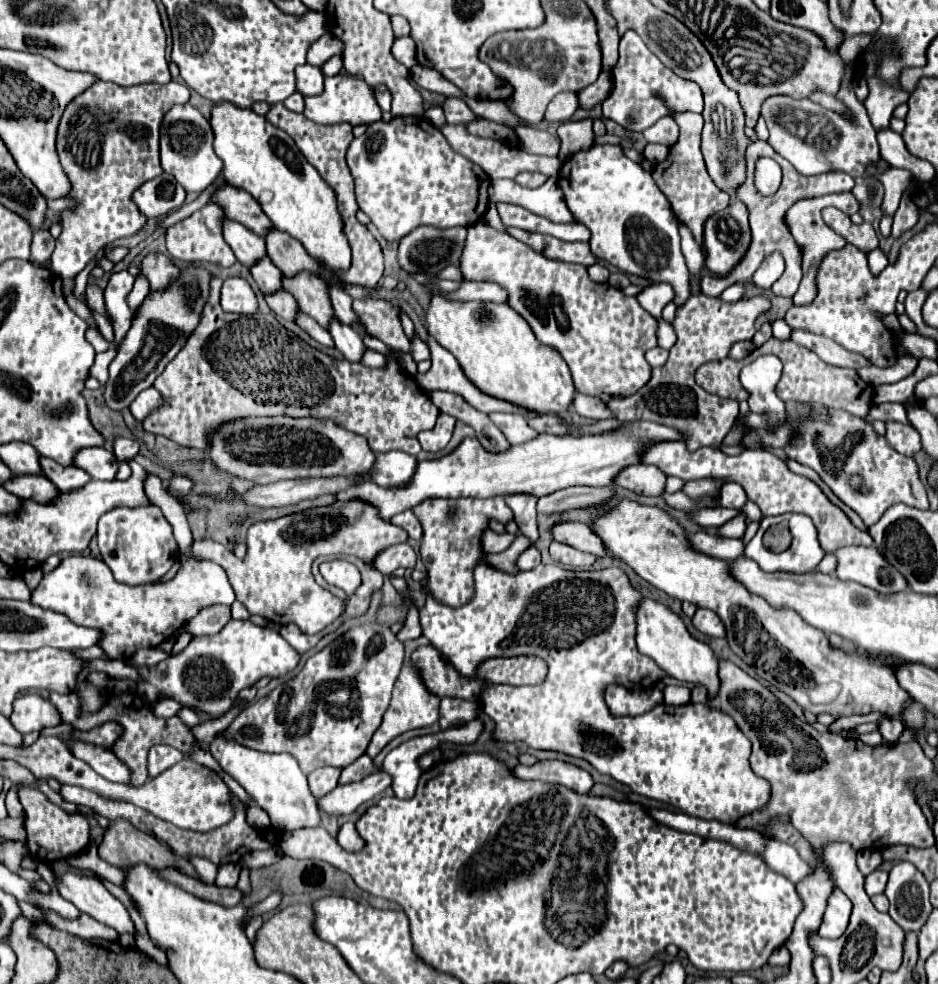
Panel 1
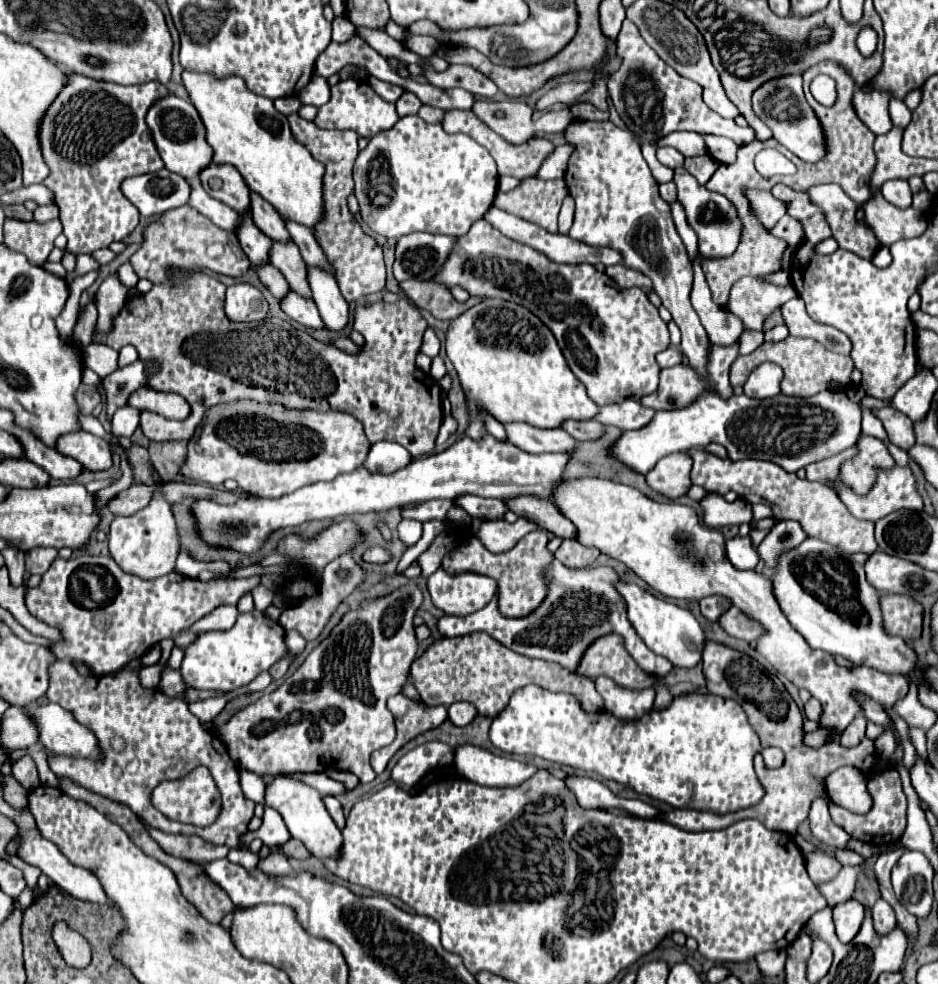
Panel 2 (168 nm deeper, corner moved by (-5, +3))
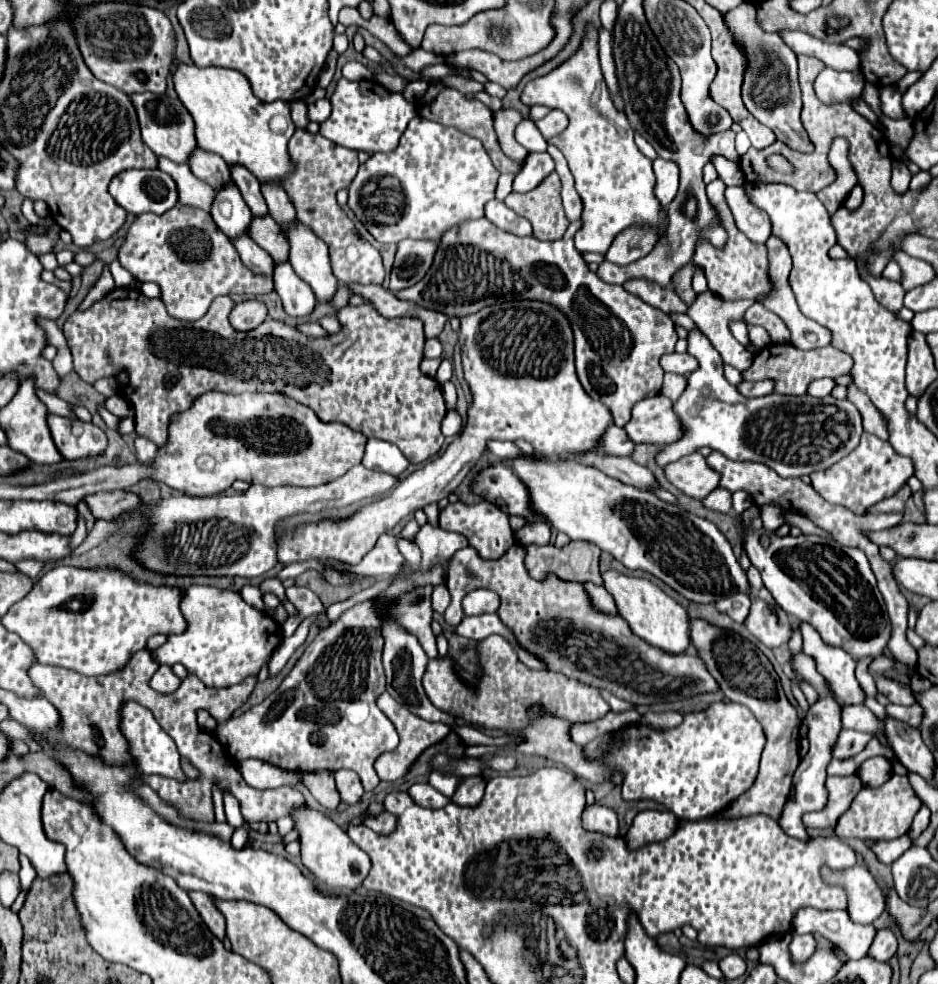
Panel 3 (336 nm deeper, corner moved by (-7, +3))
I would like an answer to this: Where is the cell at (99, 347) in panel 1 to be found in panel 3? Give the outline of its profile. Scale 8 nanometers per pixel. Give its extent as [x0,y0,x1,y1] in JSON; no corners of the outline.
[109,259,133,287]

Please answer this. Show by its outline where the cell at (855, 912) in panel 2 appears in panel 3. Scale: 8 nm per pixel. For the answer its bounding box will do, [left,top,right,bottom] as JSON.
[791,907,875,959]

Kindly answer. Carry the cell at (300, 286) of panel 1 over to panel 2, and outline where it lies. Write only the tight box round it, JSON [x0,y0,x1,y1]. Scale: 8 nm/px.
[271,243,311,297]

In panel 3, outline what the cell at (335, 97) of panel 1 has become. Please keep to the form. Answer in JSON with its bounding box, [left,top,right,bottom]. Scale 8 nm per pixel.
[319,77,417,155]

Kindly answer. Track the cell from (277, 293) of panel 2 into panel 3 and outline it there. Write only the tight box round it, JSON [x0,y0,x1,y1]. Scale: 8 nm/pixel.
[231,235,273,275]

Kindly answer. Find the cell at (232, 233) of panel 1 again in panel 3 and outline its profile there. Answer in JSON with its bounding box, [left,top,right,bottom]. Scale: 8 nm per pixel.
[157,157,213,211]

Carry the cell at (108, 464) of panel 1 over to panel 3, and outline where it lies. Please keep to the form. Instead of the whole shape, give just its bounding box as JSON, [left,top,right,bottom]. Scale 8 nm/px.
[47,413,107,459]

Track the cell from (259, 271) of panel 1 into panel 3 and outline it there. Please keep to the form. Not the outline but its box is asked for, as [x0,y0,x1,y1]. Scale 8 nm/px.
[211,183,253,237]

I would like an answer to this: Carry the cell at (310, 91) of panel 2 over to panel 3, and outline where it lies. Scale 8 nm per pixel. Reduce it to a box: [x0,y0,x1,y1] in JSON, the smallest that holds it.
[307,99,331,123]

